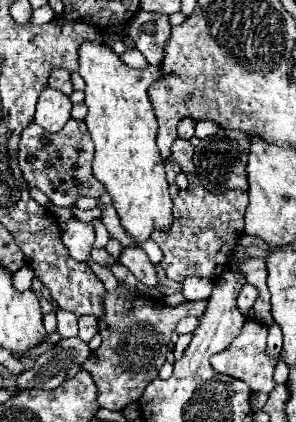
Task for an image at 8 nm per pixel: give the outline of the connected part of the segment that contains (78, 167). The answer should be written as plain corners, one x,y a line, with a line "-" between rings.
68,120
66,128
60,134
44,132
38,124
28,124
22,130
18,162
22,176
28,184
40,188
54,206
68,206
72,208
80,196
94,196
100,198
104,188
92,176
92,158
94,158
94,144
90,140
88,128
84,122

